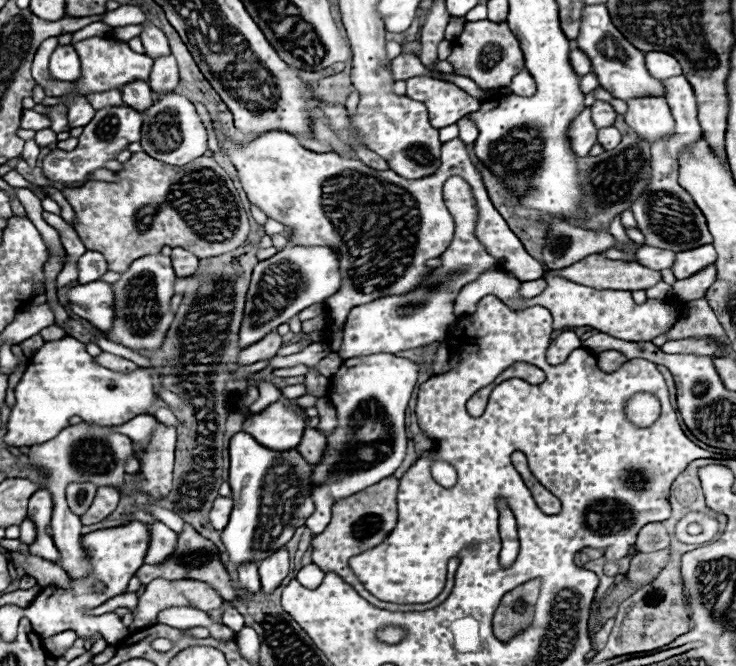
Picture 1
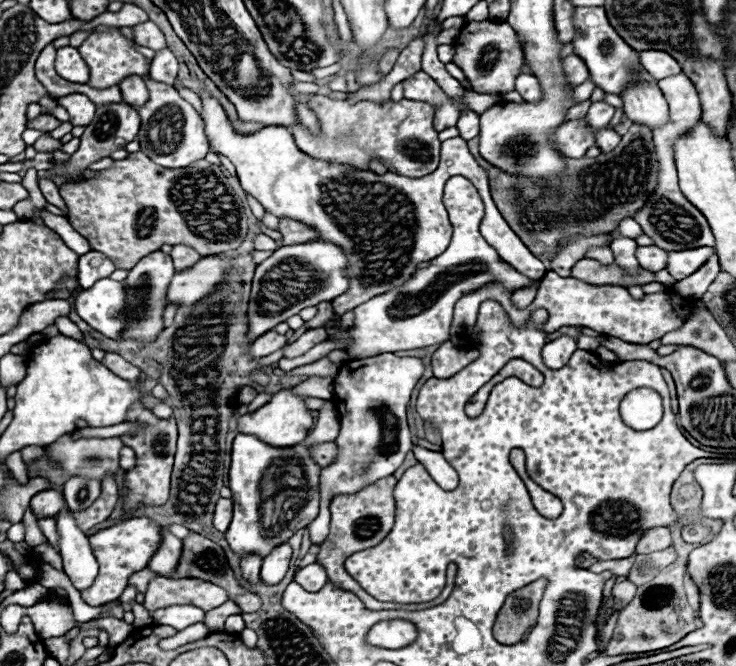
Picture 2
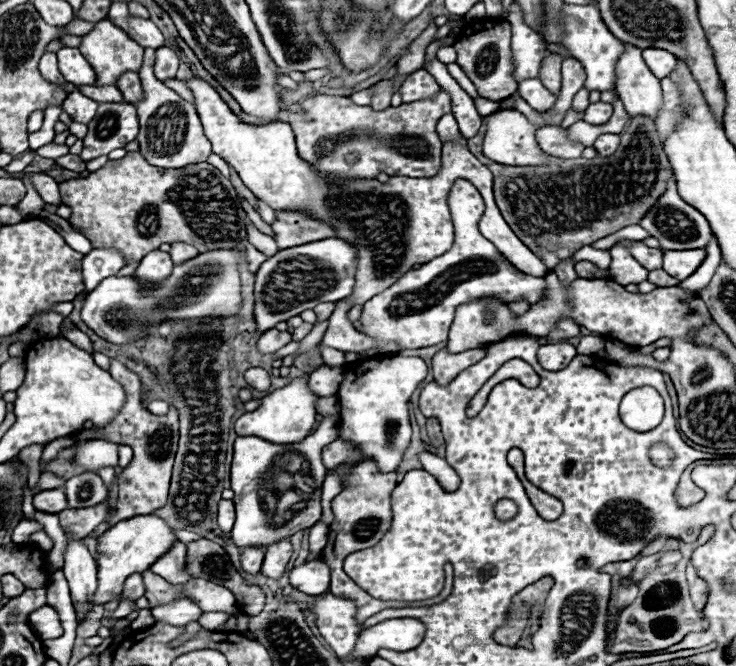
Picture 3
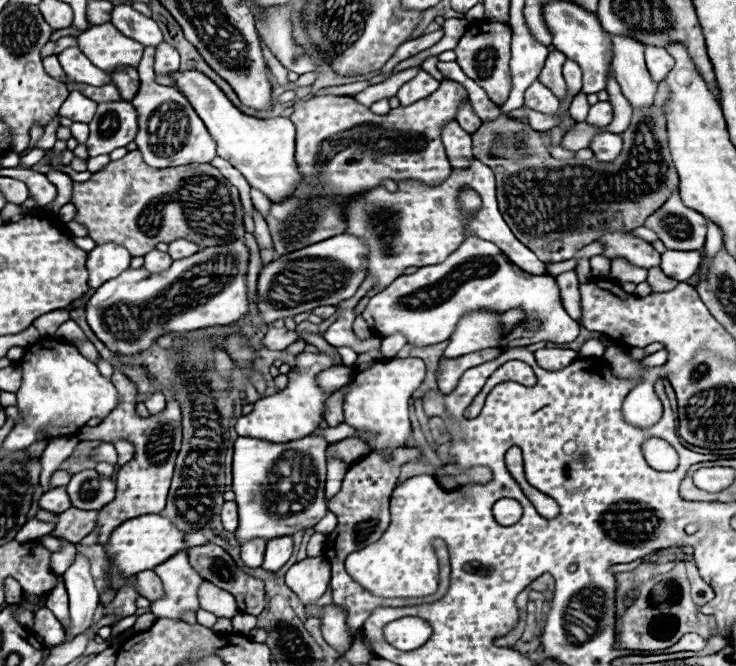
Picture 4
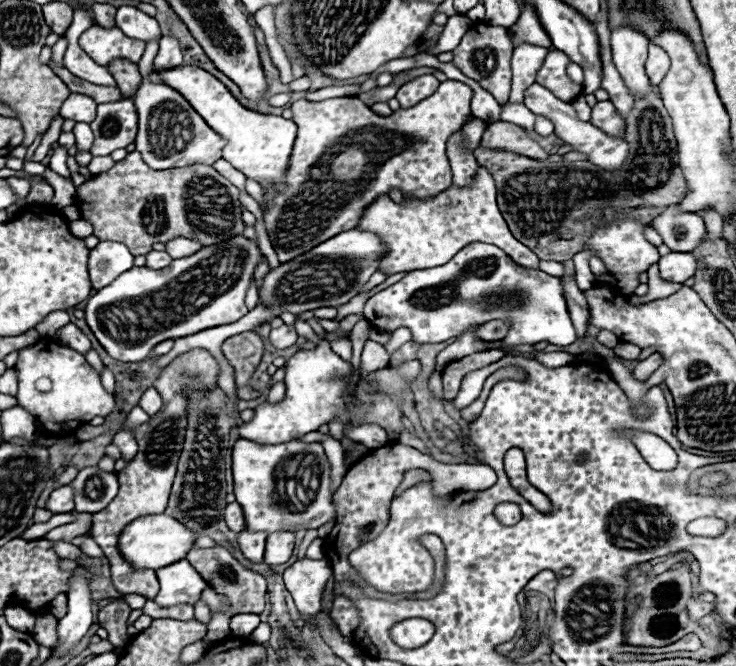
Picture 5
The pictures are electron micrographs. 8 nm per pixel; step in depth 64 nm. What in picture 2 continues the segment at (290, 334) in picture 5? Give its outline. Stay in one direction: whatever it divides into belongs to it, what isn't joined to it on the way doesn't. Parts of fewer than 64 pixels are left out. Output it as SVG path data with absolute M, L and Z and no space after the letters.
M272 330L272 332L266 332L264 336L260 336L260 340L252 342L248 354L250 354L252 358L262 358L262 356L268 356L268 354L284 348L286 344L288 344L286 336L282 336L282 334L278 334L278 332Z

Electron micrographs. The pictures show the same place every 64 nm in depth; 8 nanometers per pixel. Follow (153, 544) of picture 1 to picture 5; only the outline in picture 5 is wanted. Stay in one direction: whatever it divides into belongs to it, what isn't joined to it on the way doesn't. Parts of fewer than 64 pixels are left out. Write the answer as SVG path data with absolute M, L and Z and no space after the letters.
M186 558L158 568L160 592L154 602L162 608L178 606L178 604L196 604L200 600L200 592L208 585L206 580L188 564Z

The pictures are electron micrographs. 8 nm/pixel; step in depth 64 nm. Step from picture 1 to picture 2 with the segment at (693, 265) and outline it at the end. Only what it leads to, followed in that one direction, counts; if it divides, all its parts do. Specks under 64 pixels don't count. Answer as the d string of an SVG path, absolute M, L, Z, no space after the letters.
M702 246L702 248L694 248L694 250L682 250L682 252L670 252L666 270L676 280L682 280L682 278L694 274L700 266L704 266L712 254L714 254L714 248L710 248L710 246Z

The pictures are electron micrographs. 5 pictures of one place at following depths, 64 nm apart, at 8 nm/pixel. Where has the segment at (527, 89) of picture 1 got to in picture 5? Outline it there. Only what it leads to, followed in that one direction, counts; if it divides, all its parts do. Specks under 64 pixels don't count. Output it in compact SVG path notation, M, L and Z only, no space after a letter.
M532 84L532 86L524 92L524 104L526 104L534 114L542 114L542 116L546 116L548 120L552 120L554 126L556 126L556 134L558 134L564 142L572 144L578 152L586 152L586 154L588 154L588 160L590 160L592 164L596 164L596 166L600 166L600 168L618 168L620 164L624 164L624 156L628 154L628 144L626 144L622 138L614 138L614 136L602 132L600 128L594 128L594 126L588 124L588 122L580 122L580 120L576 118L576 112L574 112L572 104L558 100L558 98L556 98L554 94L550 94L544 86Z

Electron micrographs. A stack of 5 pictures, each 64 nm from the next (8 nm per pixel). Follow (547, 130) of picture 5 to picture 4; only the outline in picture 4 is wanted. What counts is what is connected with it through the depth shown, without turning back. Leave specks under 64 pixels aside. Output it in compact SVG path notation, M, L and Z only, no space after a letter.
M522 106L524 108L524 112L526 112L526 116L528 116L528 124L530 124L530 128L532 130L538 130L538 132L544 132L544 130L552 130L554 126L558 126L560 124L560 118L562 116L558 116L558 114L542 114L542 112L532 112L530 108L526 108L526 106Z

